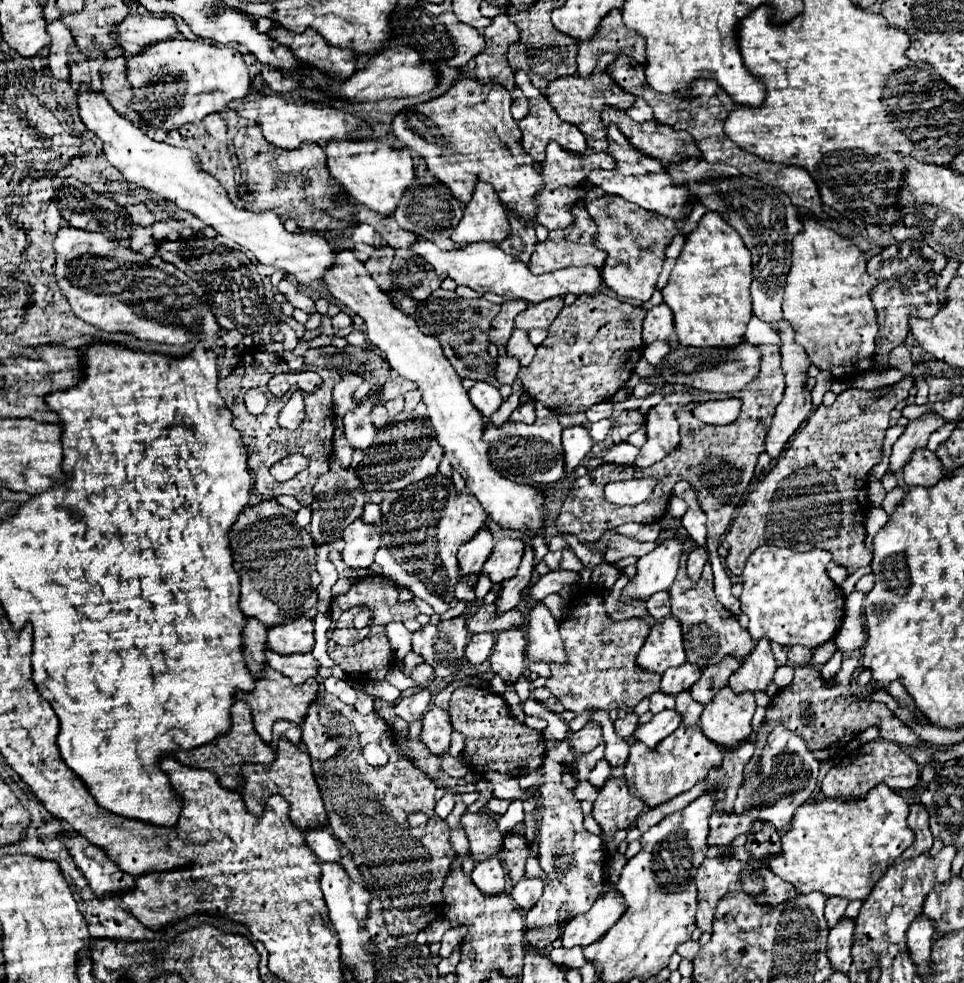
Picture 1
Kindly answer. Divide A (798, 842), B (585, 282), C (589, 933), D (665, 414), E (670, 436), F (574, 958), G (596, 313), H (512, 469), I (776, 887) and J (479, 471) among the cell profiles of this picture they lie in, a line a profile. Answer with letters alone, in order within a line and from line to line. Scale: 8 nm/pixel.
A
B
C
D E
F
G
H
I
J

